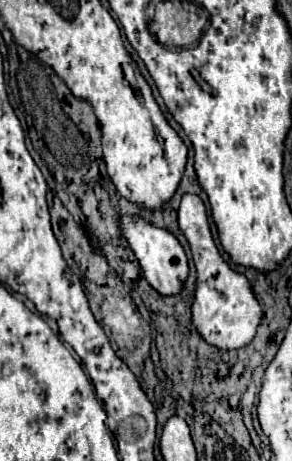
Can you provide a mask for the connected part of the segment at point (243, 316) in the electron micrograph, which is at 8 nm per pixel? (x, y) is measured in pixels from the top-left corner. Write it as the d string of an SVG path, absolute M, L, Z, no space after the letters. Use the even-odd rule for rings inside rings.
M186 193L182 197L180 209L178 209L178 223L180 223L184 237L190 243L194 265L198 271L196 301L192 305L192 319L194 319L198 333L204 337L206 343L218 349L240 349L248 345L254 339L256 329L262 321L262 307L260 307L260 301L256 299L256 293L250 281L242 273L234 271L222 259L212 239L210 223L206 217L206 207L198 195Z

